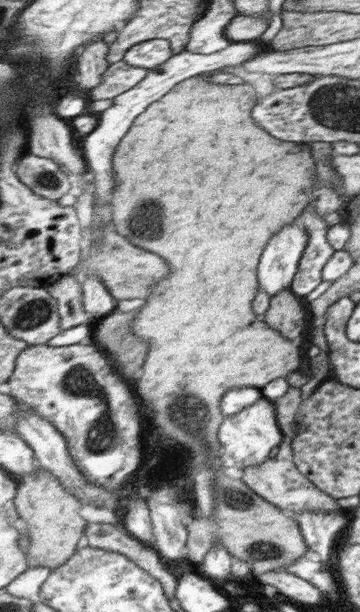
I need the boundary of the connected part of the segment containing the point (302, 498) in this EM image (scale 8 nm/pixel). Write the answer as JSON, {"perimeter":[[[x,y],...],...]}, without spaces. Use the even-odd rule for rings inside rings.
{"perimeter":[[[290,437],[282,441],[281,447],[262,465],[244,469],[243,479],[254,493],[264,497],[266,501],[276,505],[290,515],[306,513],[306,511],[326,511],[326,513],[342,513],[342,508],[336,502],[337,498],[318,489],[308,477],[304,477],[294,461]]]}

